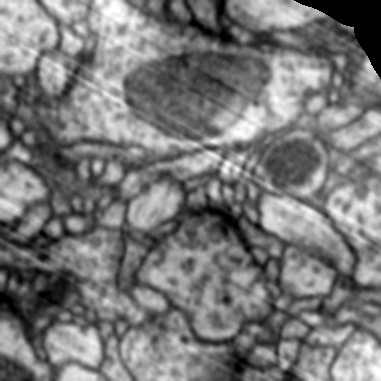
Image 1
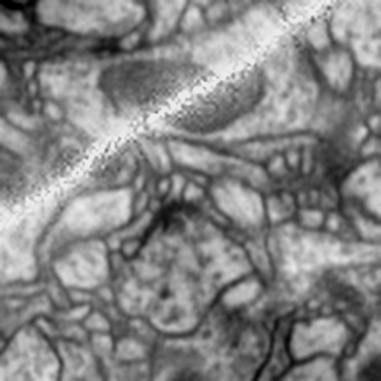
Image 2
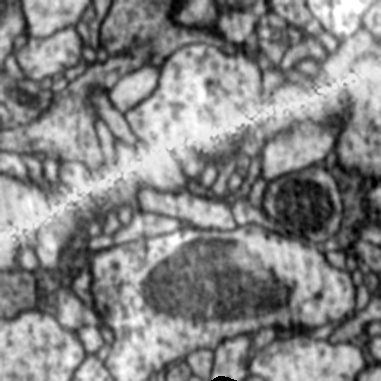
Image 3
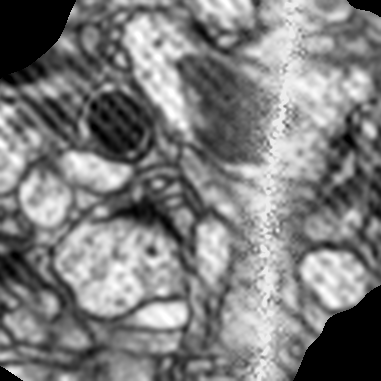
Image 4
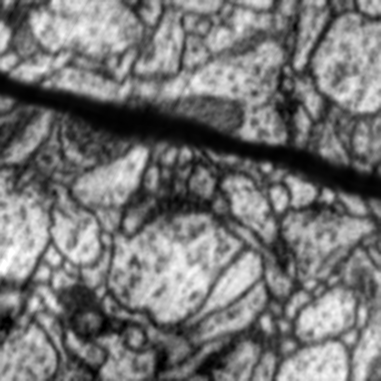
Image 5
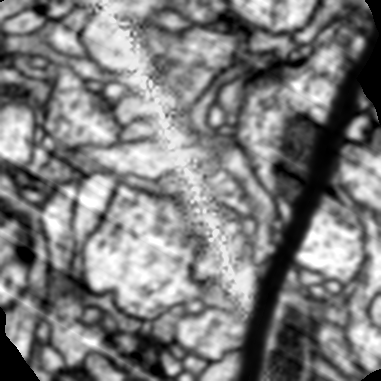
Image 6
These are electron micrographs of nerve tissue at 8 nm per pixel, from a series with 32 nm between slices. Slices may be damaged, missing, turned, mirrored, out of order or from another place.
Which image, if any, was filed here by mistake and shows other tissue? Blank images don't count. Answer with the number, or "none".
none

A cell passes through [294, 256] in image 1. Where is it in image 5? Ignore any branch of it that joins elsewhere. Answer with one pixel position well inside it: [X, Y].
[76, 235]

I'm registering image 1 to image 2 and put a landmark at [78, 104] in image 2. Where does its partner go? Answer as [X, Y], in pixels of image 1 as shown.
[292, 97]

